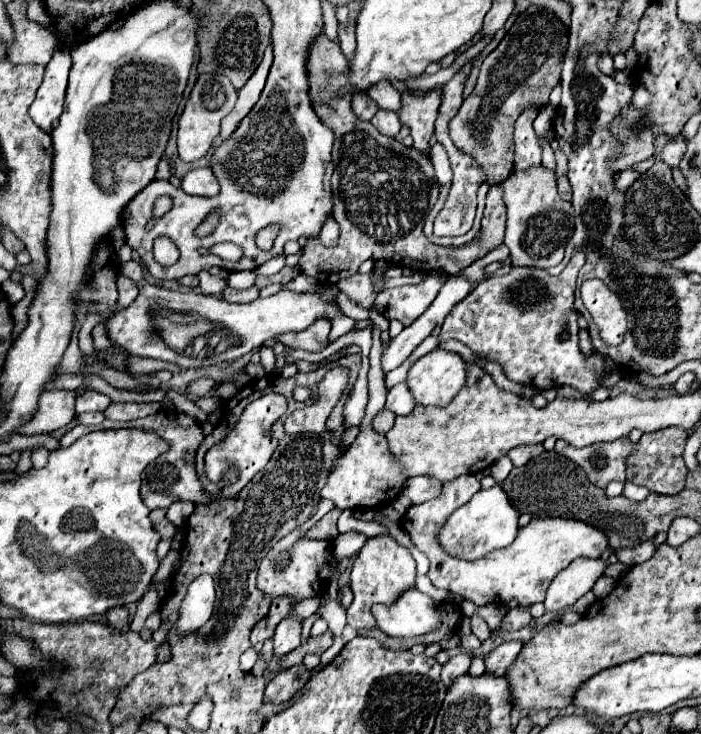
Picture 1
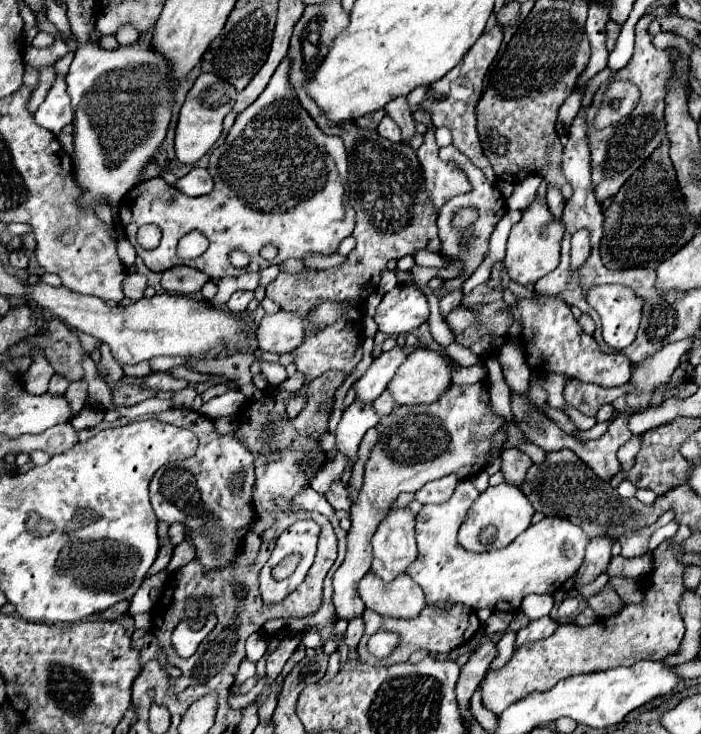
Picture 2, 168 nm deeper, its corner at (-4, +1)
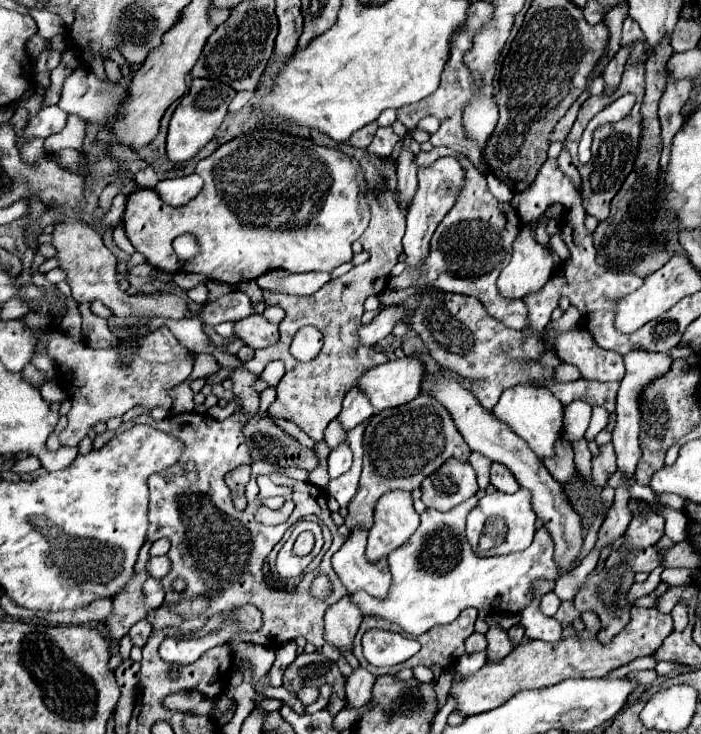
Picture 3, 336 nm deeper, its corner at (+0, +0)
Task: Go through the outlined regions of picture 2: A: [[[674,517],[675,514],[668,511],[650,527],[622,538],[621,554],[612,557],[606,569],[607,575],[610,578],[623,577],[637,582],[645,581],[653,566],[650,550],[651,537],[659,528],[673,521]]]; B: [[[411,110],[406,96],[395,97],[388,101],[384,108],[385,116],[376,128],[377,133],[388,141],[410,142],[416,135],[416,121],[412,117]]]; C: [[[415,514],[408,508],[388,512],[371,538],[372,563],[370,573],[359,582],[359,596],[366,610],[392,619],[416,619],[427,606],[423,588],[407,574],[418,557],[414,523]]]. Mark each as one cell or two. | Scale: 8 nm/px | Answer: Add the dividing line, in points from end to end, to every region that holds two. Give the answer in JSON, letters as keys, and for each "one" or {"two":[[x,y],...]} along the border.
{"A":{"two":[[650,550],[639,556],[628,557],[620,555]]},"B":{"two":[[385,114],[388,114],[398,126],[402,140]]},"C":{"two":[[369,573],[385,582],[392,581],[400,574],[406,574]]}}

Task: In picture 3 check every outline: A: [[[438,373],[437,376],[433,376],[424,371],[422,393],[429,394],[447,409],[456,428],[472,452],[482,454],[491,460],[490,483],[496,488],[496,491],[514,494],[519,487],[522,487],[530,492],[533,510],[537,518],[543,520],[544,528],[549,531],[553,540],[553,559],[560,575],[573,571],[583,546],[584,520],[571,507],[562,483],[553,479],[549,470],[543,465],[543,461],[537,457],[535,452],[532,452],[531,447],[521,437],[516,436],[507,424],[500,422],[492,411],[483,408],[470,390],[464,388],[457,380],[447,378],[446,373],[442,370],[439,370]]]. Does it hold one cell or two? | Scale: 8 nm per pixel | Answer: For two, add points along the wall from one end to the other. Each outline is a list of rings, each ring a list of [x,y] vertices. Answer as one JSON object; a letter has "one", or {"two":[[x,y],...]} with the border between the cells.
{"A":{"two":[[492,463],[494,461],[502,463],[519,486]]}}

